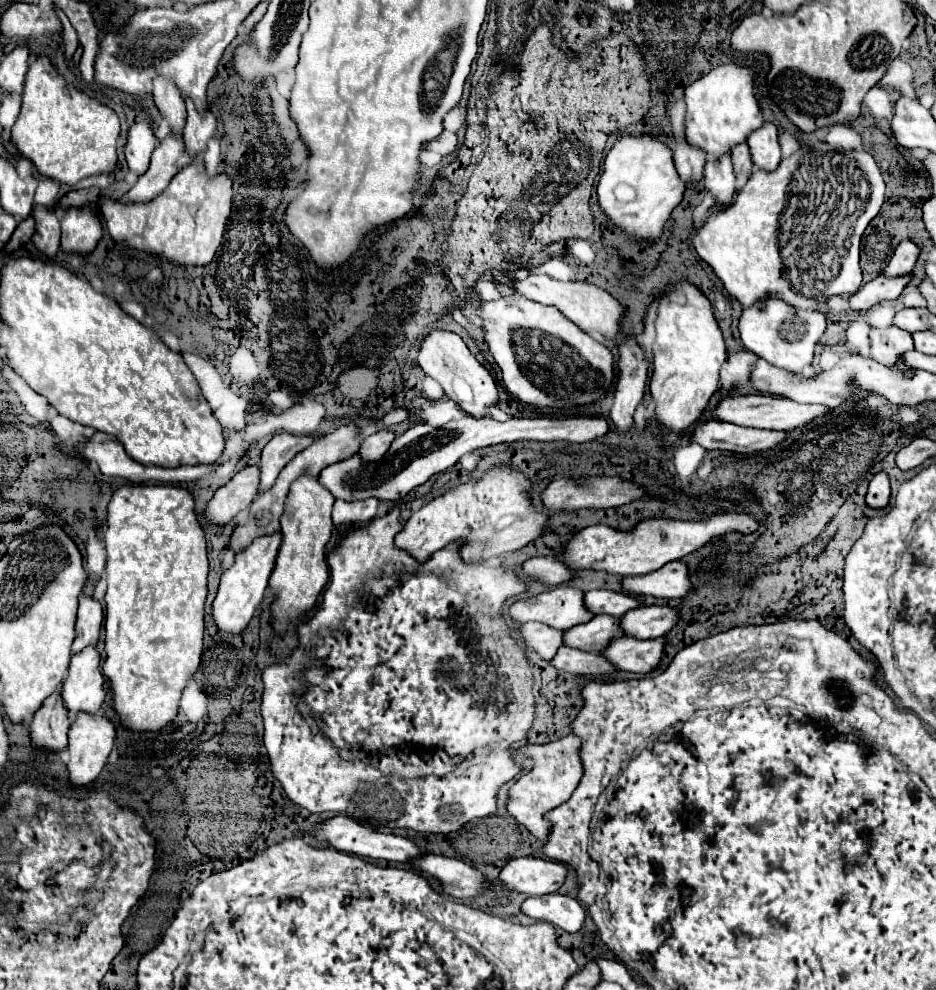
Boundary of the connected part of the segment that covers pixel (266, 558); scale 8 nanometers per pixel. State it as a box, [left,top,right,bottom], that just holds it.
[213,531,281,633]

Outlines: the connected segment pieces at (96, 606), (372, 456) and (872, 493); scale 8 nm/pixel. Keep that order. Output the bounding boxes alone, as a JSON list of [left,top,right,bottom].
[[71,595,103,653],[359,429,395,461],[867,471,889,509]]

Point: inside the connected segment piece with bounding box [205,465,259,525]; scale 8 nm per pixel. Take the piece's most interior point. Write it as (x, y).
(236, 496)

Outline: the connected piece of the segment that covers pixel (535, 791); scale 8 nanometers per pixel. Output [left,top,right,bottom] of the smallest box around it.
[507,735,583,841]

